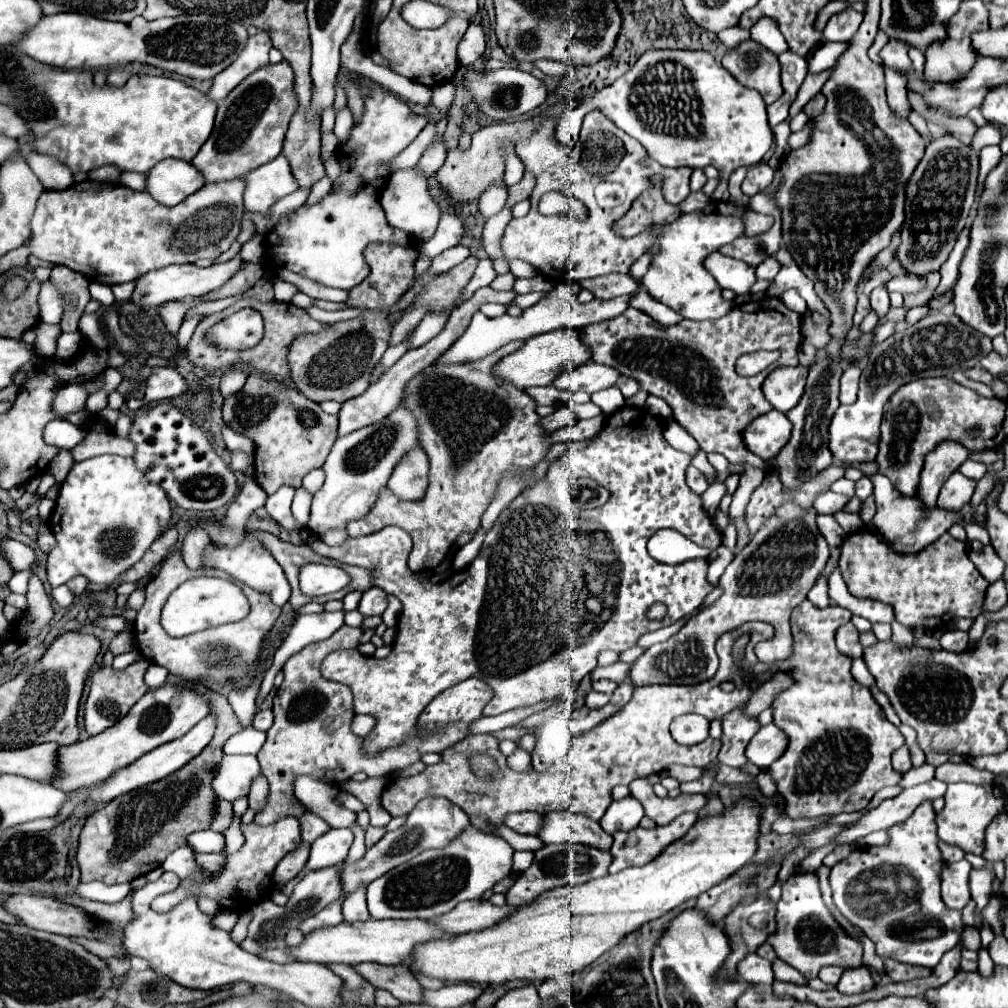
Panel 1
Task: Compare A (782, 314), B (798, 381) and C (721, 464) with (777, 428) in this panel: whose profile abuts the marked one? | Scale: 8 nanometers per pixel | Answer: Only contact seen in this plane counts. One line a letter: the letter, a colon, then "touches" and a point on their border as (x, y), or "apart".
A: touches (746, 443)
B: touches (779, 411)
C: apart

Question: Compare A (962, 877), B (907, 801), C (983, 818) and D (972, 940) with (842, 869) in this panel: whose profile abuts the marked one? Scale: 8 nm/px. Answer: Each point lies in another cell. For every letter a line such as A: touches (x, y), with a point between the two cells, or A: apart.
A: touches (940, 892)
B: touches (911, 814)
C: touches (936, 827)
D: touches (961, 933)

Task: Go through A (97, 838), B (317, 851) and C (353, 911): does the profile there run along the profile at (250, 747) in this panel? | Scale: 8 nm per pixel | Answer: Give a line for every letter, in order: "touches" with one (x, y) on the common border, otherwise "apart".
A: touches (230, 737)
B: apart
C: apart

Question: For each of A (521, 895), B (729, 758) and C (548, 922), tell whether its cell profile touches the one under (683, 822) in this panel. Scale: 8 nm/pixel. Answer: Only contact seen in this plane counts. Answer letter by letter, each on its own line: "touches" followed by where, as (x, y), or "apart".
A: touches (610, 861)
B: apart
C: touches (659, 854)

